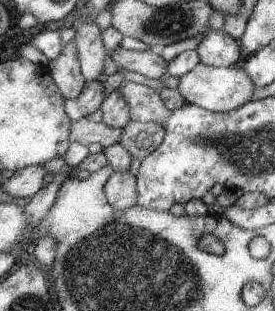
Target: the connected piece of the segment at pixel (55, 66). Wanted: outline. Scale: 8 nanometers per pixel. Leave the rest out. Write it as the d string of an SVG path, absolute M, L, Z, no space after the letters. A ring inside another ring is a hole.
M70 43L54 61L48 61L48 73L52 75L52 81L58 85L66 101L74 101L80 97L86 81L80 69L78 51Z

